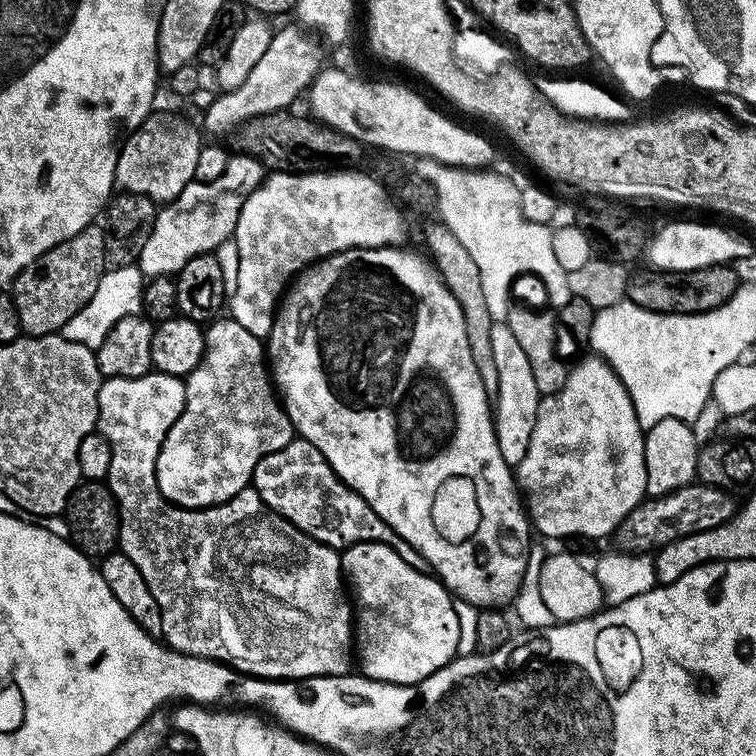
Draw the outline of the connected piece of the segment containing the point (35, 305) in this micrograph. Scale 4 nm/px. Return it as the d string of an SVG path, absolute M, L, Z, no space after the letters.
M99 223L87 224L74 238L46 250L30 266L17 274L10 285L14 306L18 306L18 322L25 336L55 336L94 298L98 282L103 278L104 228Z

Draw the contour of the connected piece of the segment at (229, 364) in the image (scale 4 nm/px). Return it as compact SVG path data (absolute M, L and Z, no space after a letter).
M217 318L207 325L204 357L184 380L184 389L186 402L182 414L174 426L170 426L158 450L156 481L158 490L171 504L179 508L209 508L234 498L234 494L249 487L254 466L258 466L263 456L282 450L282 446L294 439L294 429L274 387L261 337L250 334L250 330L237 320Z

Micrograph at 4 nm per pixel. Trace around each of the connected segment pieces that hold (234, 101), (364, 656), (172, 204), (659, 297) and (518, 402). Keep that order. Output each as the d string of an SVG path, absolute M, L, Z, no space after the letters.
M295 23L288 24L281 29L278 28L272 35L271 42L266 48L258 63L250 70L249 77L245 82L234 89L234 91L219 93L219 97L214 99L206 110L204 116L203 129L216 135L229 135L245 124L250 118L261 116L264 113L283 111L292 106L292 102L303 95L313 83L315 77L322 69L324 62L316 57L316 44L304 34L303 29Z
M380 543L378 544L352 544L349 548L343 549L340 552L340 567L342 569L342 575L350 585L351 591L354 593L356 591L356 596L360 599L360 604L364 609L359 609L358 616L360 616L364 621L357 623L354 628L354 656L355 659L358 661L358 668L360 664L359 671L363 673L363 675L367 676L369 680L381 680L382 682L386 682L387 684L418 684L421 680L426 679L427 676L430 674L434 674L440 669L442 666L446 666L452 659L456 656L456 651L458 650L458 614L454 614L454 600L453 597L450 595L447 588L444 587L443 584L440 583L439 579L435 575L429 574L428 572L419 572L414 566L410 566L406 562L402 562L402 558L398 558L398 554L394 554L394 550L390 550L390 546L382 546Z
M232 154L229 155L226 170L214 178L214 182L196 180L172 201L165 203L156 213L149 241L142 247L138 267L144 276L175 277L182 266L190 262L190 258L215 253L222 242L233 239L244 198L260 185L265 175L264 165L253 156Z
M715 264L709 268L699 268L689 272L647 271L633 271L629 275L626 299L646 310L679 316L702 314L714 310L719 304L726 303L741 285L740 280L736 277L735 267L726 264Z
M506 322L493 323L490 343L494 349L494 363L498 369L498 394L494 398L498 450L502 450L502 458L506 458L510 466L515 466L522 462L522 458L526 458L526 450L530 446L530 434L534 434L534 422L538 418L538 406L542 395L537 383L534 382L530 361Z

